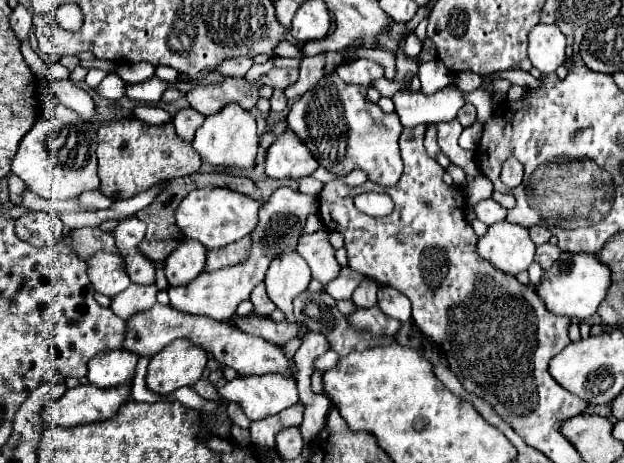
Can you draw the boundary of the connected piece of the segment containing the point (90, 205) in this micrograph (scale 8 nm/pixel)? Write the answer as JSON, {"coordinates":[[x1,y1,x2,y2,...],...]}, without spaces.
{"coordinates":[[89,191,89,193,83,193,79,197,79,201,87,207,87,209,107,209,113,205,111,199,105,199,105,195,101,191]]}

